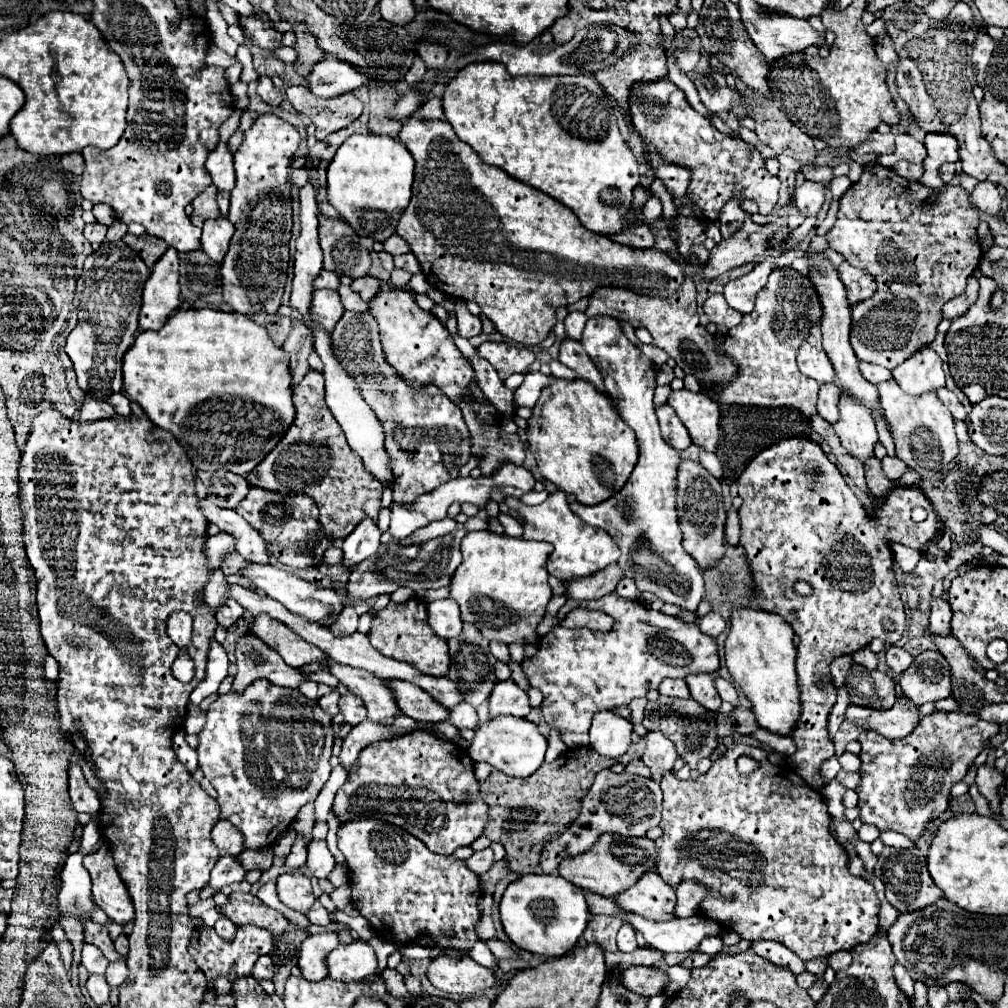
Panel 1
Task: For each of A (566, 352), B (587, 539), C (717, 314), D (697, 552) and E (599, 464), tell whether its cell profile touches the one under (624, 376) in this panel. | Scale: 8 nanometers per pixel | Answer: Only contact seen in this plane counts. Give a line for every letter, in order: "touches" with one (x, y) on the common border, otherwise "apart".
A: touches (594, 365)
B: touches (586, 522)
C: apart
D: touches (678, 522)
E: touches (635, 463)

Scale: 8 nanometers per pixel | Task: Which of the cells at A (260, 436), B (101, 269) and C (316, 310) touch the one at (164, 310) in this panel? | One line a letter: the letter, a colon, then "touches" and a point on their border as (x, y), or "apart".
A: touches (164, 322)
B: touches (141, 299)
C: apart

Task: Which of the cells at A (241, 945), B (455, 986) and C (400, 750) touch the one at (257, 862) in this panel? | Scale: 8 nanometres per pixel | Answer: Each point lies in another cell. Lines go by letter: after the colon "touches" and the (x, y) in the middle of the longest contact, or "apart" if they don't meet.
A: apart
B: apart
C: apart

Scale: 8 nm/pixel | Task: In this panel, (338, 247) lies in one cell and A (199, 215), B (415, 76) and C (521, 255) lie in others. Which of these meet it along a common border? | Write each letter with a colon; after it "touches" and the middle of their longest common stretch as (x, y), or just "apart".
A: apart
B: apart
C: apart

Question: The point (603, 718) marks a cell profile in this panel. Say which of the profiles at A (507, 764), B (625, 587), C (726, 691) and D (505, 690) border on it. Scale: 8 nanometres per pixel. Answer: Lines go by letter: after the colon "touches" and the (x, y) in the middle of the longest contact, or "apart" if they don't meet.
A: apart
B: apart
C: apart
D: apart

